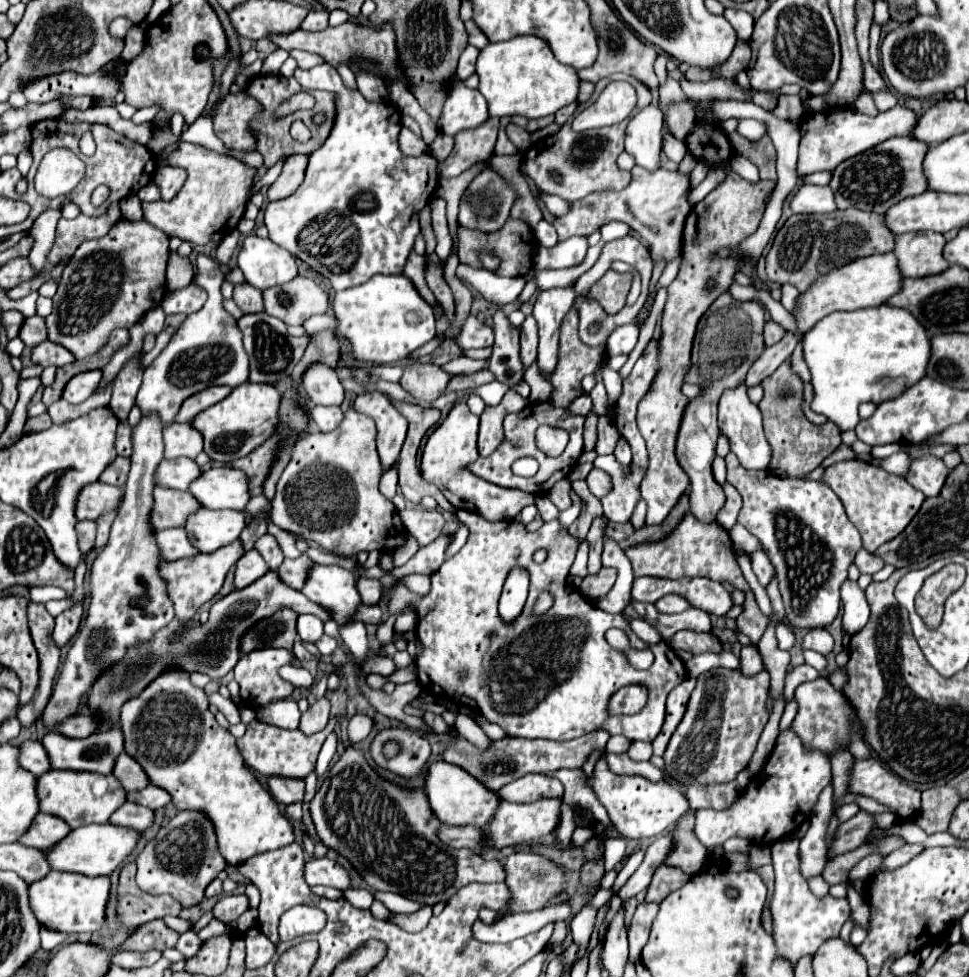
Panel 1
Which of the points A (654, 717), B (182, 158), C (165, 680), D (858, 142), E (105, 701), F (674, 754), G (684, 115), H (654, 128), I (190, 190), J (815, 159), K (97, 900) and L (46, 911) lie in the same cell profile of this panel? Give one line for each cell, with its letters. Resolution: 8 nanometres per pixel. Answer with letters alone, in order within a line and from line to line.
A
B I
C
D J
E
F
G
H
K L

